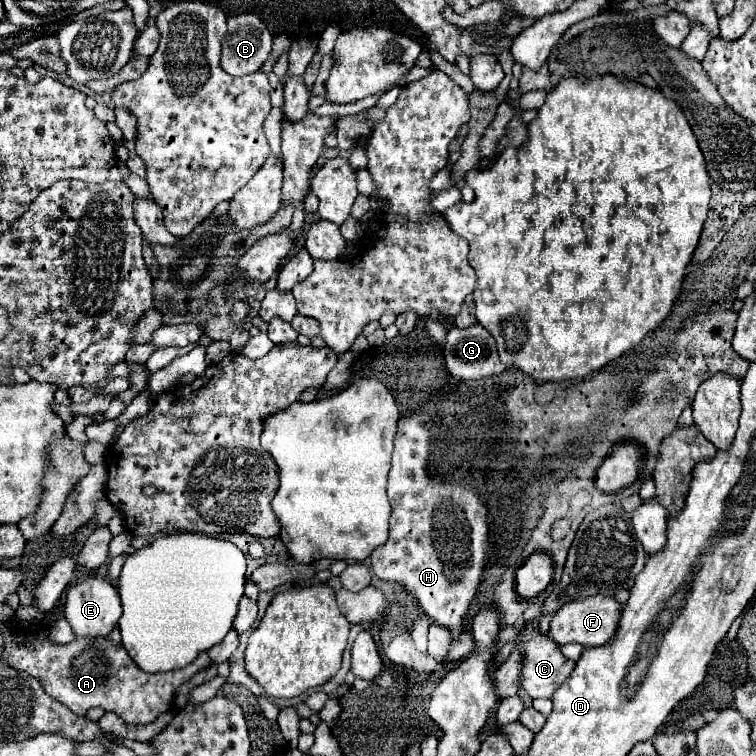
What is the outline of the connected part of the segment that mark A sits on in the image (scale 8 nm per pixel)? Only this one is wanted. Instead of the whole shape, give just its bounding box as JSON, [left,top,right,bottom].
[3,626,211,726]

